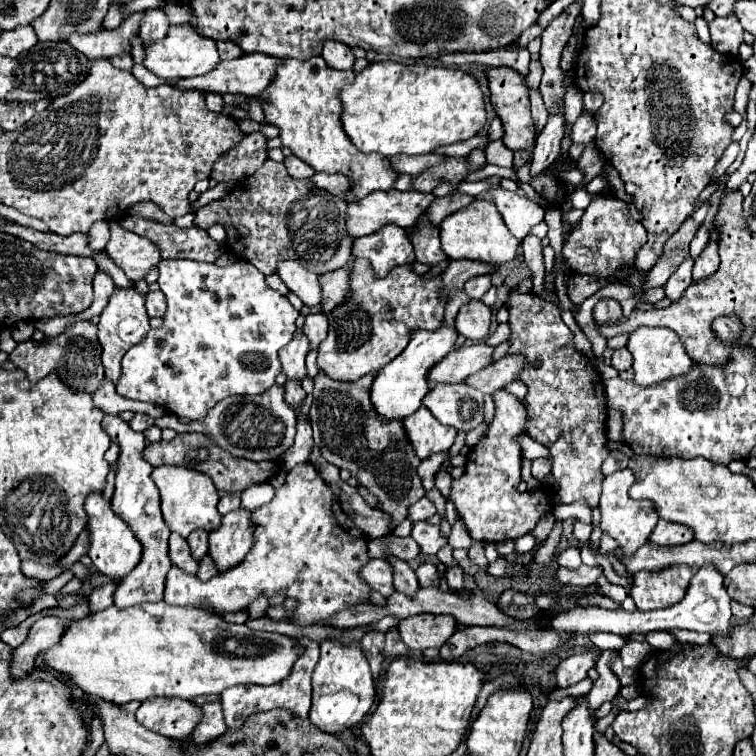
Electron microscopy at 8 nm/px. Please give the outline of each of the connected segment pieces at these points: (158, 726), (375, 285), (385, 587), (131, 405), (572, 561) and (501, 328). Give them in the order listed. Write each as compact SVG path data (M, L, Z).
M147 698L141 702L135 718L145 728L167 738L187 740L201 722L201 708L183 698Z
M355 260L349 280L351 280L349 284L353 290L353 298L327 314L329 334L321 342L319 354L317 354L319 370L333 380L355 382L369 372L379 372L383 366L387 366L393 358L397 358L405 350L411 330L417 330L417 328L435 330L443 322L445 302L441 302L441 294L437 294L437 278L423 280L421 276L415 276L411 272L411 266L397 266L385 278L377 278L373 270L369 270L369 262Z
M371 560L369 564L363 566L361 576L369 586L377 592L381 592L385 598L395 592L393 586L393 566L387 560Z
M107 380L103 382L101 390L97 390L97 394L93 394L93 402L99 410L103 410L105 414L111 416L119 416L123 410L131 410L131 412L145 412L151 414L153 418L159 418L165 414L163 408L153 406L153 404L143 404L143 402L135 402L135 400L127 400L121 394L117 394L115 386L109 384Z
M567 548L565 552L561 552L557 556L557 562L563 568L579 568L583 564L581 562L581 556L579 556L579 548Z
M499 324L497 326L497 330L487 338L487 344L491 346L499 346L501 342L505 342L505 340L509 340L509 334L511 334L511 328L509 328L509 324Z

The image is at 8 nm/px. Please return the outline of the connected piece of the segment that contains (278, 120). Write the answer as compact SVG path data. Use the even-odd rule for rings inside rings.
M321 56L311 60L285 60L277 68L277 78L271 82L271 86L265 90L265 94L259 96L263 104L265 120L281 128L281 142L285 148L289 148L297 158L305 160L315 172L327 172L327 174L343 174L347 176L351 188L345 194L347 202L359 202L373 190L393 190L399 172L393 170L391 162L387 158L381 158L379 154L363 154L359 152L349 136L343 130L341 124L341 86L351 84L355 80L353 70L337 72L329 70L325 66L325 60Z

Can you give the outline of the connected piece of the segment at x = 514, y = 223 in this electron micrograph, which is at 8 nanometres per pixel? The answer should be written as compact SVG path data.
M491 184L489 192L491 192L493 202L497 204L497 210L503 216L507 228L519 240L523 240L529 234L529 230L535 224L539 224L545 216L545 210L537 202L531 202L529 198L519 196L515 192L509 192L501 184Z

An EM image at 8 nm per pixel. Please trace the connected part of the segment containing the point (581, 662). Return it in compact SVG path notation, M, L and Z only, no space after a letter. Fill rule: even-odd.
M591 652L569 656L555 670L557 672L557 686L567 688L567 686L577 684L579 680L583 680L587 676L587 670L593 666L595 666L595 654L591 654Z

